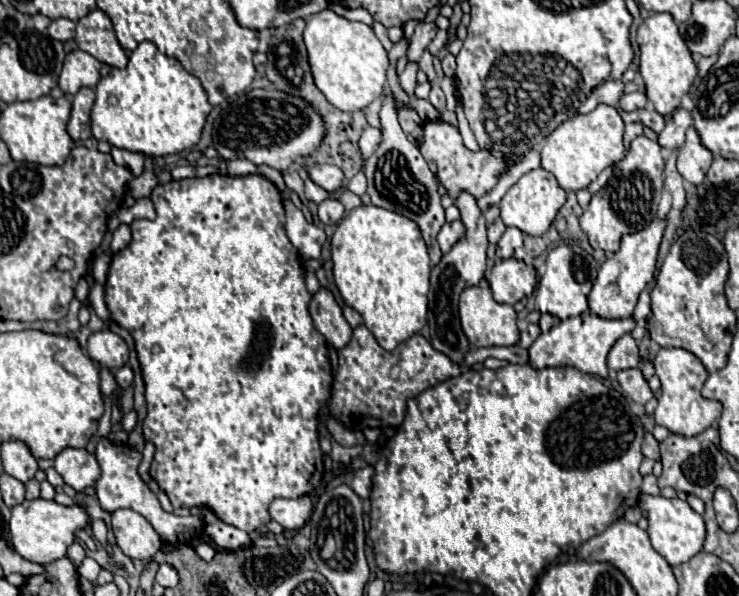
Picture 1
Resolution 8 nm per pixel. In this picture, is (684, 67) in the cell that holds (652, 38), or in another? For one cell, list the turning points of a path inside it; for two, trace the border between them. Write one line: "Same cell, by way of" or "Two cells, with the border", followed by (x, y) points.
Same cell, by way of (659, 35), (665, 55)

